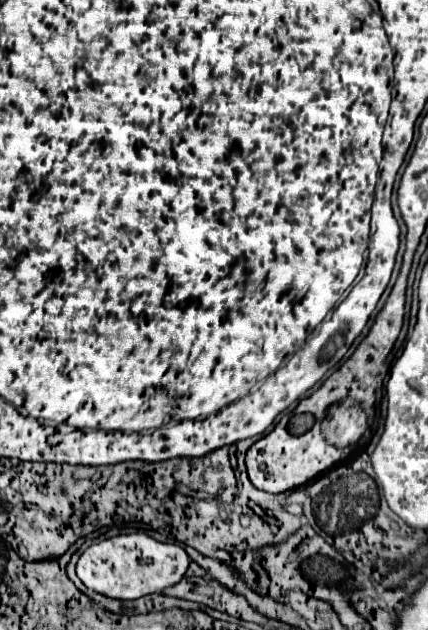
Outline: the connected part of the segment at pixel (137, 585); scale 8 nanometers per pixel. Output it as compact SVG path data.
M145 533L117 535L83 551L77 561L77 577L85 587L97 587L97 593L121 600L133 600L181 581L189 567L189 555L179 545L161 543Z

